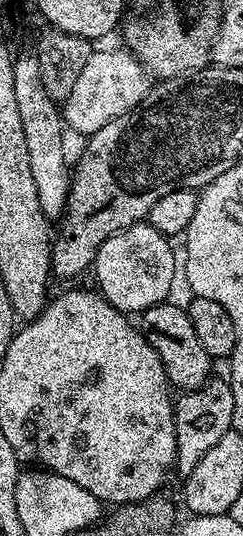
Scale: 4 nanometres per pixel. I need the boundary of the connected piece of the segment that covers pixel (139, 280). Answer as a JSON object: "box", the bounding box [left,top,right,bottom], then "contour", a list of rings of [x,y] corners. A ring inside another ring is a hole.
{"box":[93,221,175,313],"contour":[[[142,221],[117,231],[108,237],[97,249],[93,272],[98,290],[124,313],[142,313],[153,305],[164,302],[175,283],[175,251],[171,248],[172,240],[153,229],[151,224]]]}

